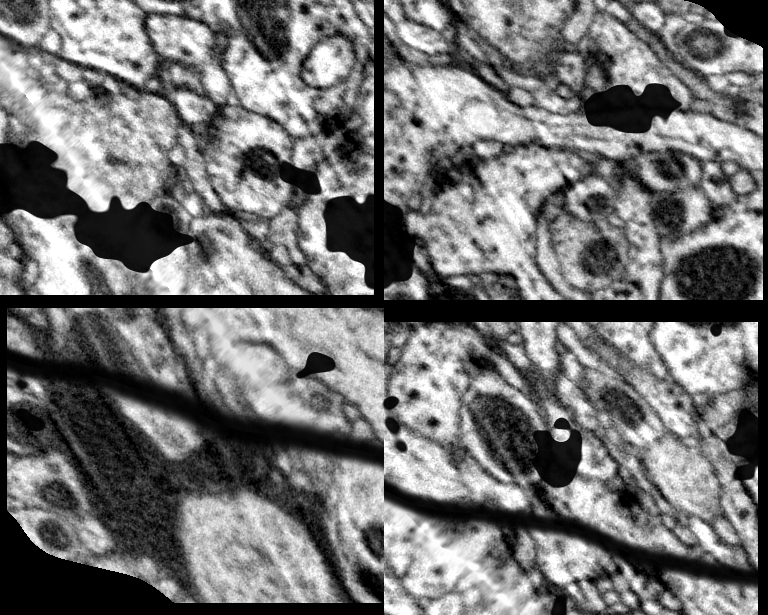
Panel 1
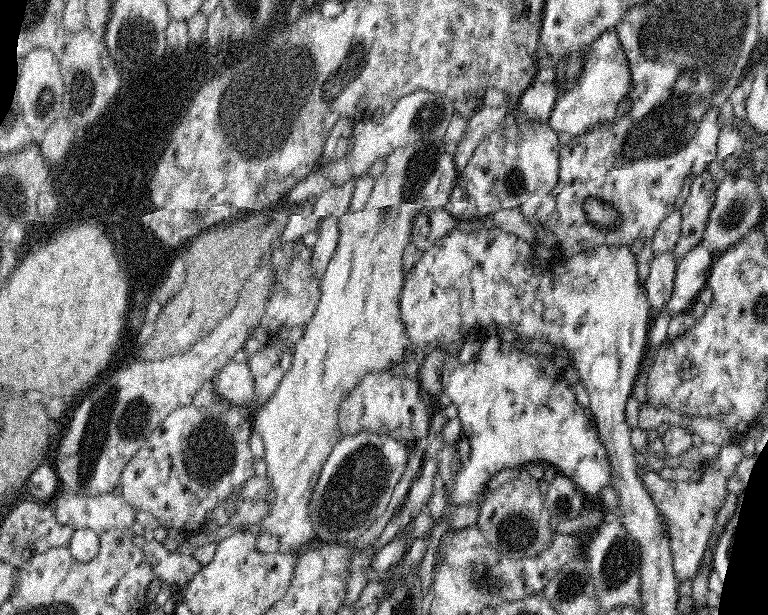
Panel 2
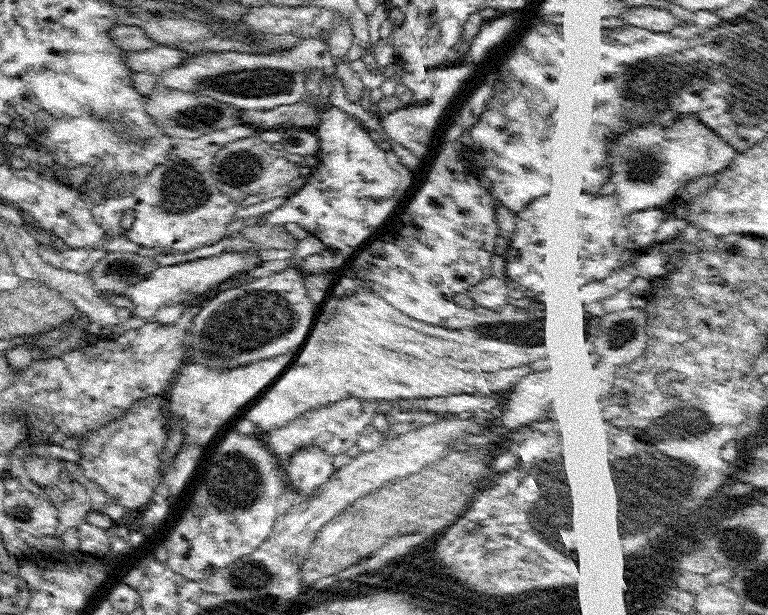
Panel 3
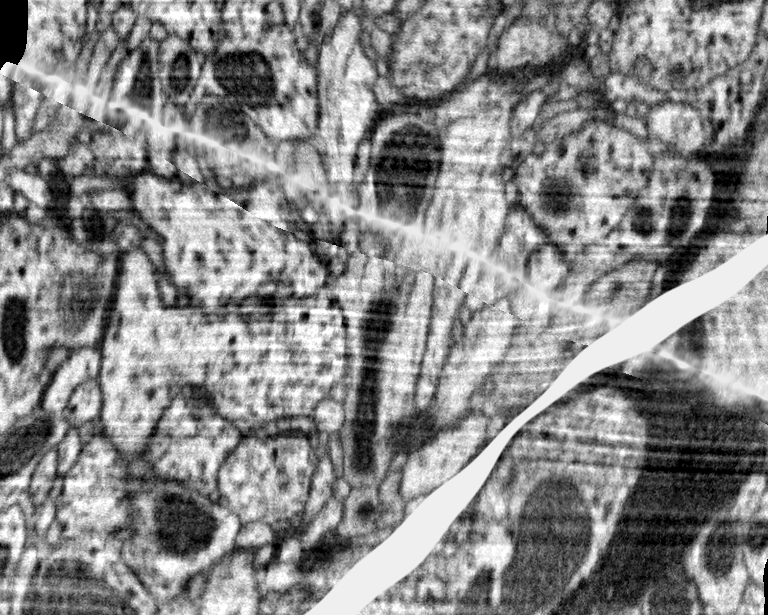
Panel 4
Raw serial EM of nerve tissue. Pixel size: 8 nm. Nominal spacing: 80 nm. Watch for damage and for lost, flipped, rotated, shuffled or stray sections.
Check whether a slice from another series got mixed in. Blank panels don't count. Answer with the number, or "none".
none

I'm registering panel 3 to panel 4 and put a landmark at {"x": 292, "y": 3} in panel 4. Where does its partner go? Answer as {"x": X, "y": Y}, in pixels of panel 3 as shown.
{"x": 103, "y": 245}

